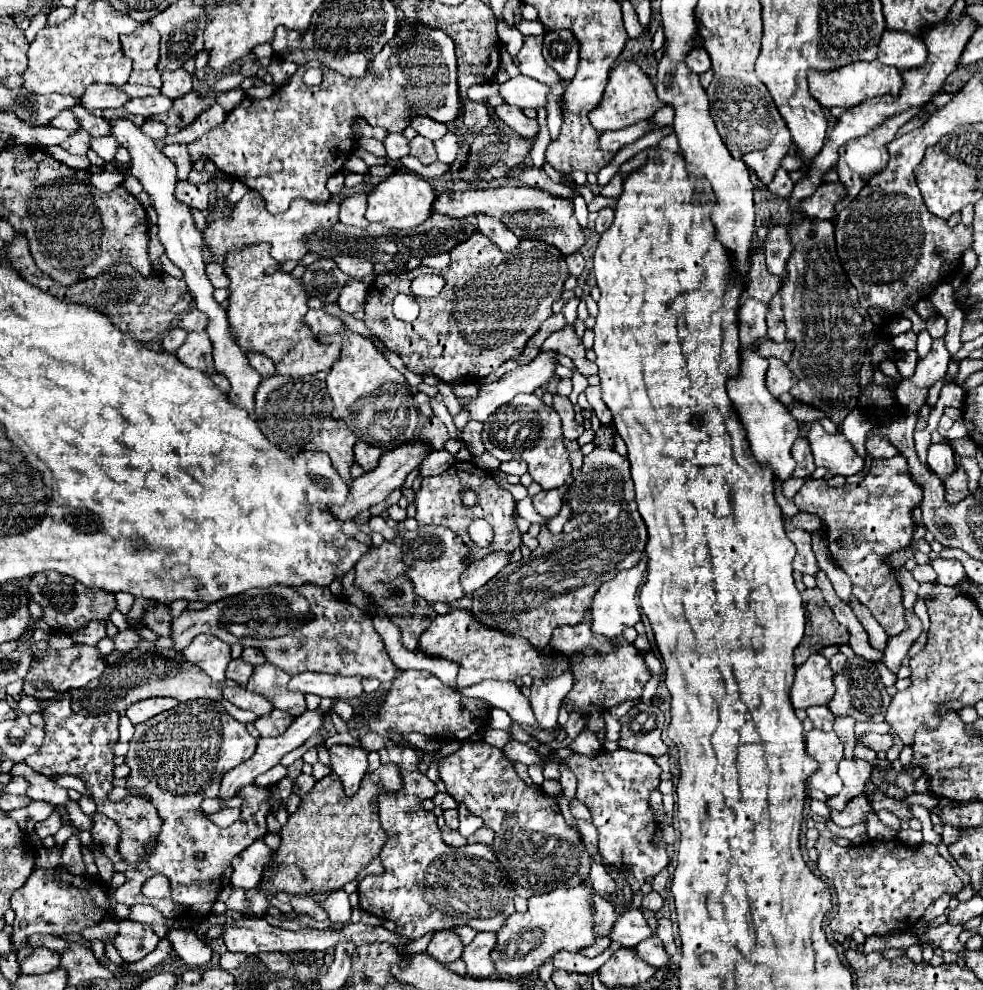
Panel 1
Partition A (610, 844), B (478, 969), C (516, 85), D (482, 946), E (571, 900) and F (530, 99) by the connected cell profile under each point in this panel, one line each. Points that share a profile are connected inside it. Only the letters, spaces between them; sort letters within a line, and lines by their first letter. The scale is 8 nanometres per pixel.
A
B D
C F
E

